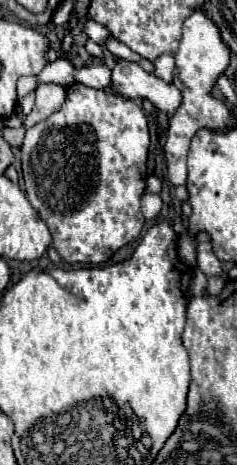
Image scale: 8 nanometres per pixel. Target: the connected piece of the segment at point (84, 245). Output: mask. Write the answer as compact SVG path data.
M84 84L68 88L66 102L50 118L26 130L22 142L22 176L26 198L52 234L52 246L70 264L102 264L118 248L136 240L144 228L140 198L146 190L146 158L150 134L142 106L110 90L94 90Z

